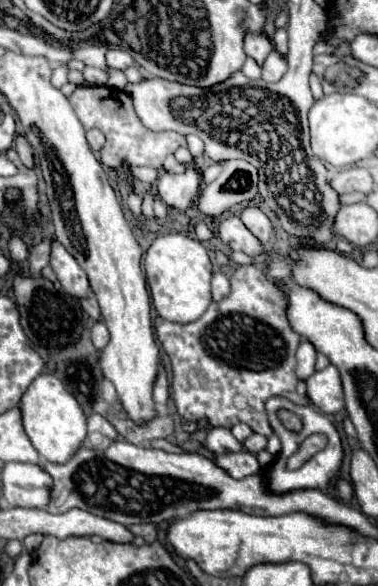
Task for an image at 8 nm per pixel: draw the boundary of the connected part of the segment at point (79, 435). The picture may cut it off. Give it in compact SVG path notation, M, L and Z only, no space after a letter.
M39 375L25 391L19 407L23 413L25 433L45 461L67 463L67 459L71 459L71 455L75 455L75 451L83 445L87 435L87 417L77 399L55 375Z

